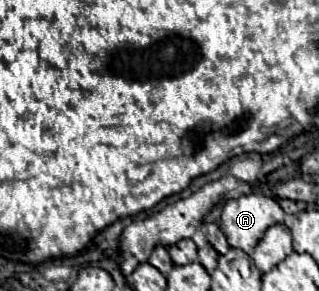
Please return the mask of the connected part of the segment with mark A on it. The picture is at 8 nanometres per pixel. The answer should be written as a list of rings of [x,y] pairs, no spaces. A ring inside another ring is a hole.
[[[244,194],[240,198],[226,200],[218,226],[230,248],[240,248],[246,254],[252,254],[264,232],[282,220],[284,212],[274,198],[264,194]]]

